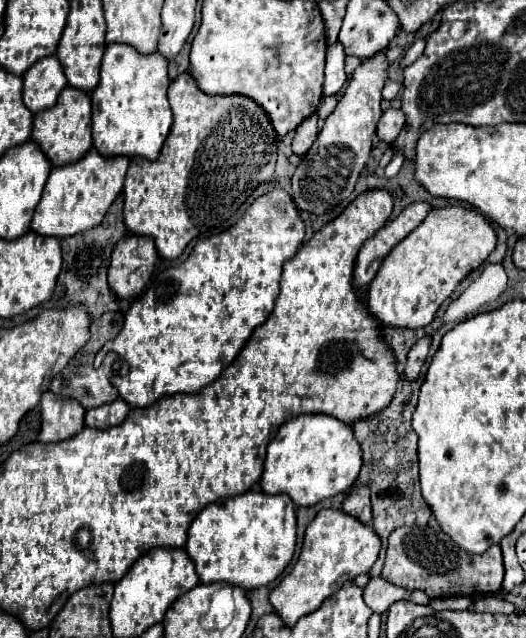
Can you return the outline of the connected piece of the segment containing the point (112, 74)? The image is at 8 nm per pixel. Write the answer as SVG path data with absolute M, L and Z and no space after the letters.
M109 43L107 51L103 55L101 65L101 79L99 85L91 91L93 101L93 143L95 149L101 151L101 155L139 155L147 159L157 159L163 141L167 139L167 133L171 129L173 111L167 101L167 87L169 87L169 75L167 75L169 61L155 51L153 55L141 55L135 47L129 47L125 43Z

